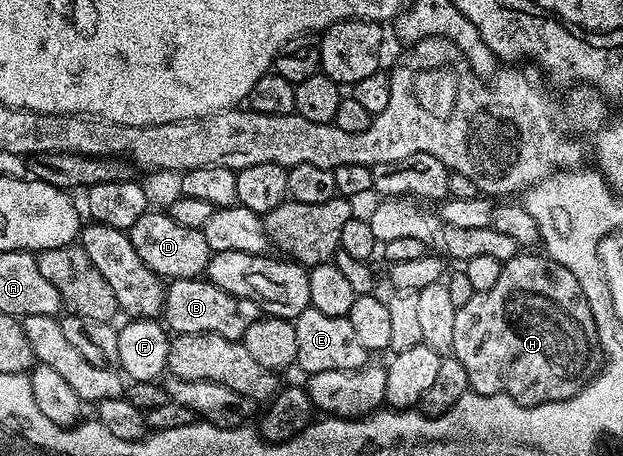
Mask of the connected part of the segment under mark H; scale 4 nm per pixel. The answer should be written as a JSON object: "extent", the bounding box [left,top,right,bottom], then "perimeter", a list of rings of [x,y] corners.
{"extent":[451,252,603,404],"perimeter":[[[518,252],[511,260],[504,262],[499,272],[499,280],[495,280],[495,284],[491,284],[491,288],[476,291],[471,296],[471,300],[467,300],[467,304],[458,306],[455,312],[455,336],[453,337],[451,354],[452,357],[459,360],[459,364],[463,364],[463,368],[467,368],[467,380],[476,393],[504,392],[519,402],[536,404],[558,398],[570,398],[573,394],[584,390],[597,377],[603,365],[603,334],[597,331],[597,322],[593,319],[588,304],[581,299],[582,279],[571,276],[571,272],[567,268],[563,268],[563,264],[559,264],[554,258],[548,257],[544,253],[529,253],[533,252]]]}

